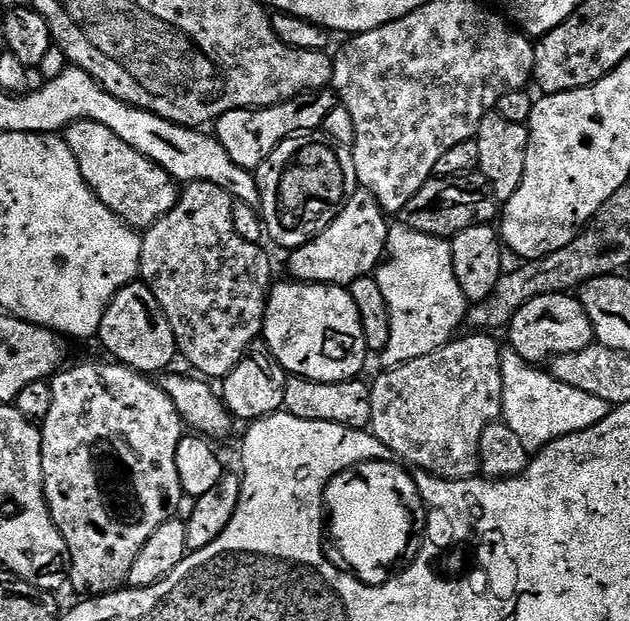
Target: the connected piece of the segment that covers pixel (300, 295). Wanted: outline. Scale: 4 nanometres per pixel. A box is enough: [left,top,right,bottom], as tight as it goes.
[262,282,369,382]

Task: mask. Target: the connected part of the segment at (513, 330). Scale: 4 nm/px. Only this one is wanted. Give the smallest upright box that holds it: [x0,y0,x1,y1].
[506,294,594,366]

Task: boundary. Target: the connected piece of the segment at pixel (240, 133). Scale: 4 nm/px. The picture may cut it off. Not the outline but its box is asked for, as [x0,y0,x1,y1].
[214,87,338,170]

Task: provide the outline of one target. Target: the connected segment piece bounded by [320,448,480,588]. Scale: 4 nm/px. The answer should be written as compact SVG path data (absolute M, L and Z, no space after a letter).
M389 448L384 456L368 456L368 460L352 460L352 464L336 468L320 488L320 560L332 572L356 580L360 588L388 588L400 576L408 576L412 564L426 562L432 576L444 580L444 584L468 580L480 568L480 544L472 536L453 538L443 534L424 549L416 537L415 504L419 494L413 473L393 457Z

